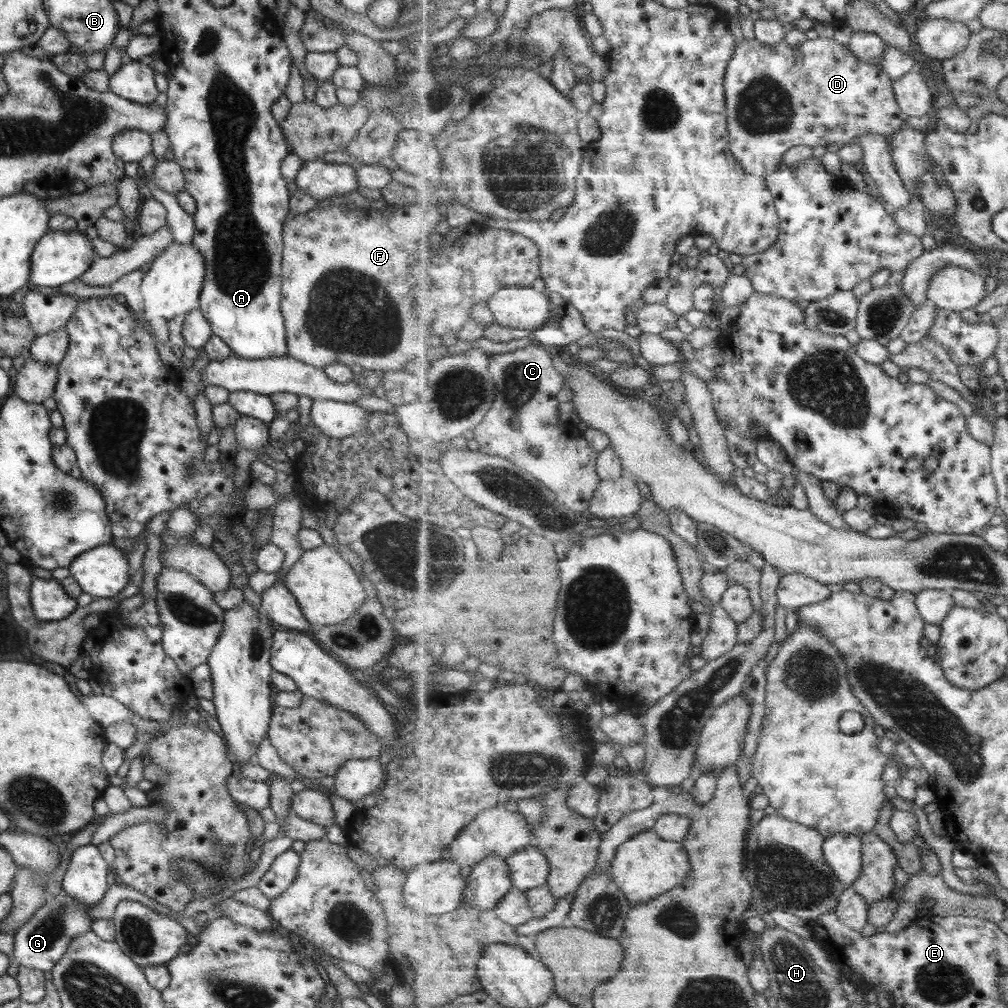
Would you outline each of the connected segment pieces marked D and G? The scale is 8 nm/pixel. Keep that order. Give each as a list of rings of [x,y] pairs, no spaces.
[[[833,38],[807,39],[801,46],[791,46],[786,40],[777,44],[765,44],[759,39],[743,39],[736,45],[736,52],[729,61],[728,72],[725,76],[724,86],[726,98],[728,100],[728,129],[731,138],[731,151],[733,156],[738,158],[740,165],[744,167],[749,174],[755,174],[759,177],[767,176],[775,172],[782,163],[785,152],[789,152],[795,146],[823,146],[828,151],[847,145],[853,138],[865,136],[865,134],[893,135],[900,130],[900,126],[905,124],[907,115],[901,111],[901,106],[897,103],[896,92],[893,88],[893,81],[889,77],[884,67],[879,64],[865,62],[852,53],[848,45],[839,44]]]
[[[64,891],[58,895],[51,895],[43,906],[40,906],[31,917],[13,932],[13,949],[9,957],[15,960],[19,966],[39,970],[50,971],[55,963],[62,957],[64,948],[68,942],[79,933],[90,931],[90,922],[85,911],[91,906],[81,904],[73,900]]]

